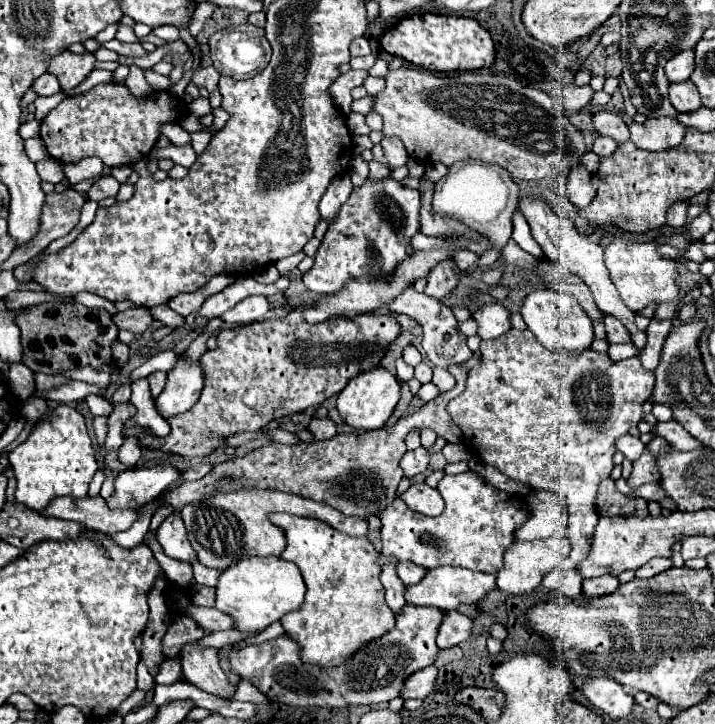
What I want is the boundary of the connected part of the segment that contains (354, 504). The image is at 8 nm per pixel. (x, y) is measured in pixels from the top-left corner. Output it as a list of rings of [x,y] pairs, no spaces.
[[[460,364],[450,365],[448,371],[454,376],[456,385],[446,395],[438,395],[430,403],[426,403],[414,415],[402,417],[394,427],[382,427],[376,431],[356,431],[350,435],[334,435],[326,441],[314,443],[298,443],[294,447],[282,443],[270,443],[262,449],[250,451],[244,457],[234,457],[232,461],[216,465],[206,477],[200,481],[186,481],[178,489],[170,491],[164,503],[170,503],[176,513],[186,503],[196,503],[206,495],[214,495],[216,491],[234,491],[234,489],[276,489],[286,493],[304,495],[306,499],[326,503],[344,515],[358,515],[366,519],[368,515],[378,515],[390,499],[396,497],[396,487],[404,477],[400,469],[400,459],[406,453],[406,445],[402,439],[412,429],[432,429],[436,435],[444,437],[448,443],[460,443],[462,435],[458,427],[452,423],[446,413],[446,405],[450,399],[460,395],[466,387],[468,370]]]

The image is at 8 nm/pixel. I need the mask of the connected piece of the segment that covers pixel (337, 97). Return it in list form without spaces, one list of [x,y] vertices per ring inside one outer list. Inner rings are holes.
[[[350,69],[348,73],[344,73],[344,75],[340,75],[340,77],[336,79],[336,83],[330,87],[330,93],[332,93],[334,105],[338,107],[338,111],[344,113],[344,115],[348,115],[352,112],[352,97],[350,97],[350,91],[352,91],[354,87],[362,85],[366,77],[368,77],[368,71]]]

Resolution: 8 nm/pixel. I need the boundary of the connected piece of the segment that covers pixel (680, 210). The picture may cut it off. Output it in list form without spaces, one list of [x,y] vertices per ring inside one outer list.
[[[678,201],[678,203],[674,203],[672,209],[668,211],[668,221],[666,221],[666,225],[672,227],[672,229],[682,227],[682,225],[686,223],[686,209],[688,209],[688,205],[690,205],[688,201]]]

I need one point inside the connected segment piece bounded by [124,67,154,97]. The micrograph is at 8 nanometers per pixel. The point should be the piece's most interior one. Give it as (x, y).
(136, 83)

